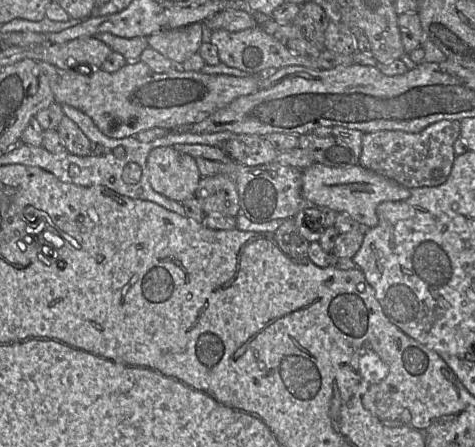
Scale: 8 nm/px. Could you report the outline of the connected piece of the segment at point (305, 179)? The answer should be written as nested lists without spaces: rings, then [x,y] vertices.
[[[314,162],[302,170],[302,195],[310,205],[317,208],[327,207],[336,213],[346,213],[364,229],[378,224],[376,208],[380,203],[402,201],[410,194],[409,188],[360,165],[328,167]]]

